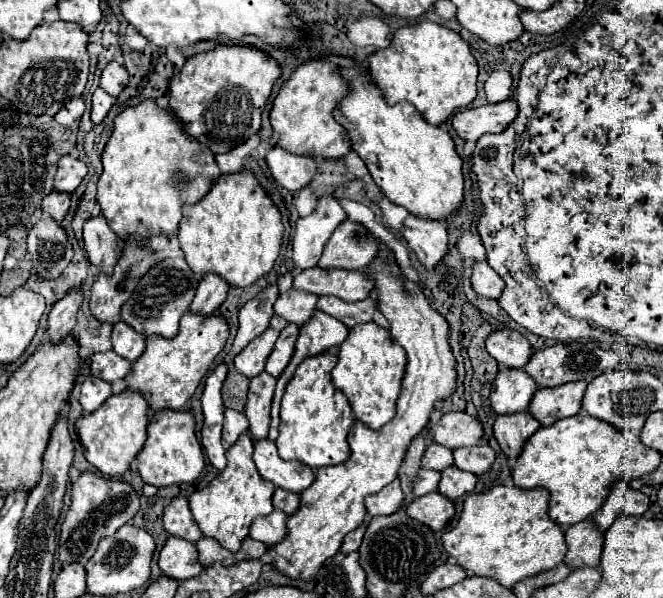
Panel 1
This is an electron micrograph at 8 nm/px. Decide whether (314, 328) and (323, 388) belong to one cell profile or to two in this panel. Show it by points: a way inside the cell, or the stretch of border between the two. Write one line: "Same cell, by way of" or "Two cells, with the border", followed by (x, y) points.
Two cells, with the border (283, 395), (291, 377), (294, 375), (295, 369), (307, 357), (320, 355), (323, 351), (335, 350)

